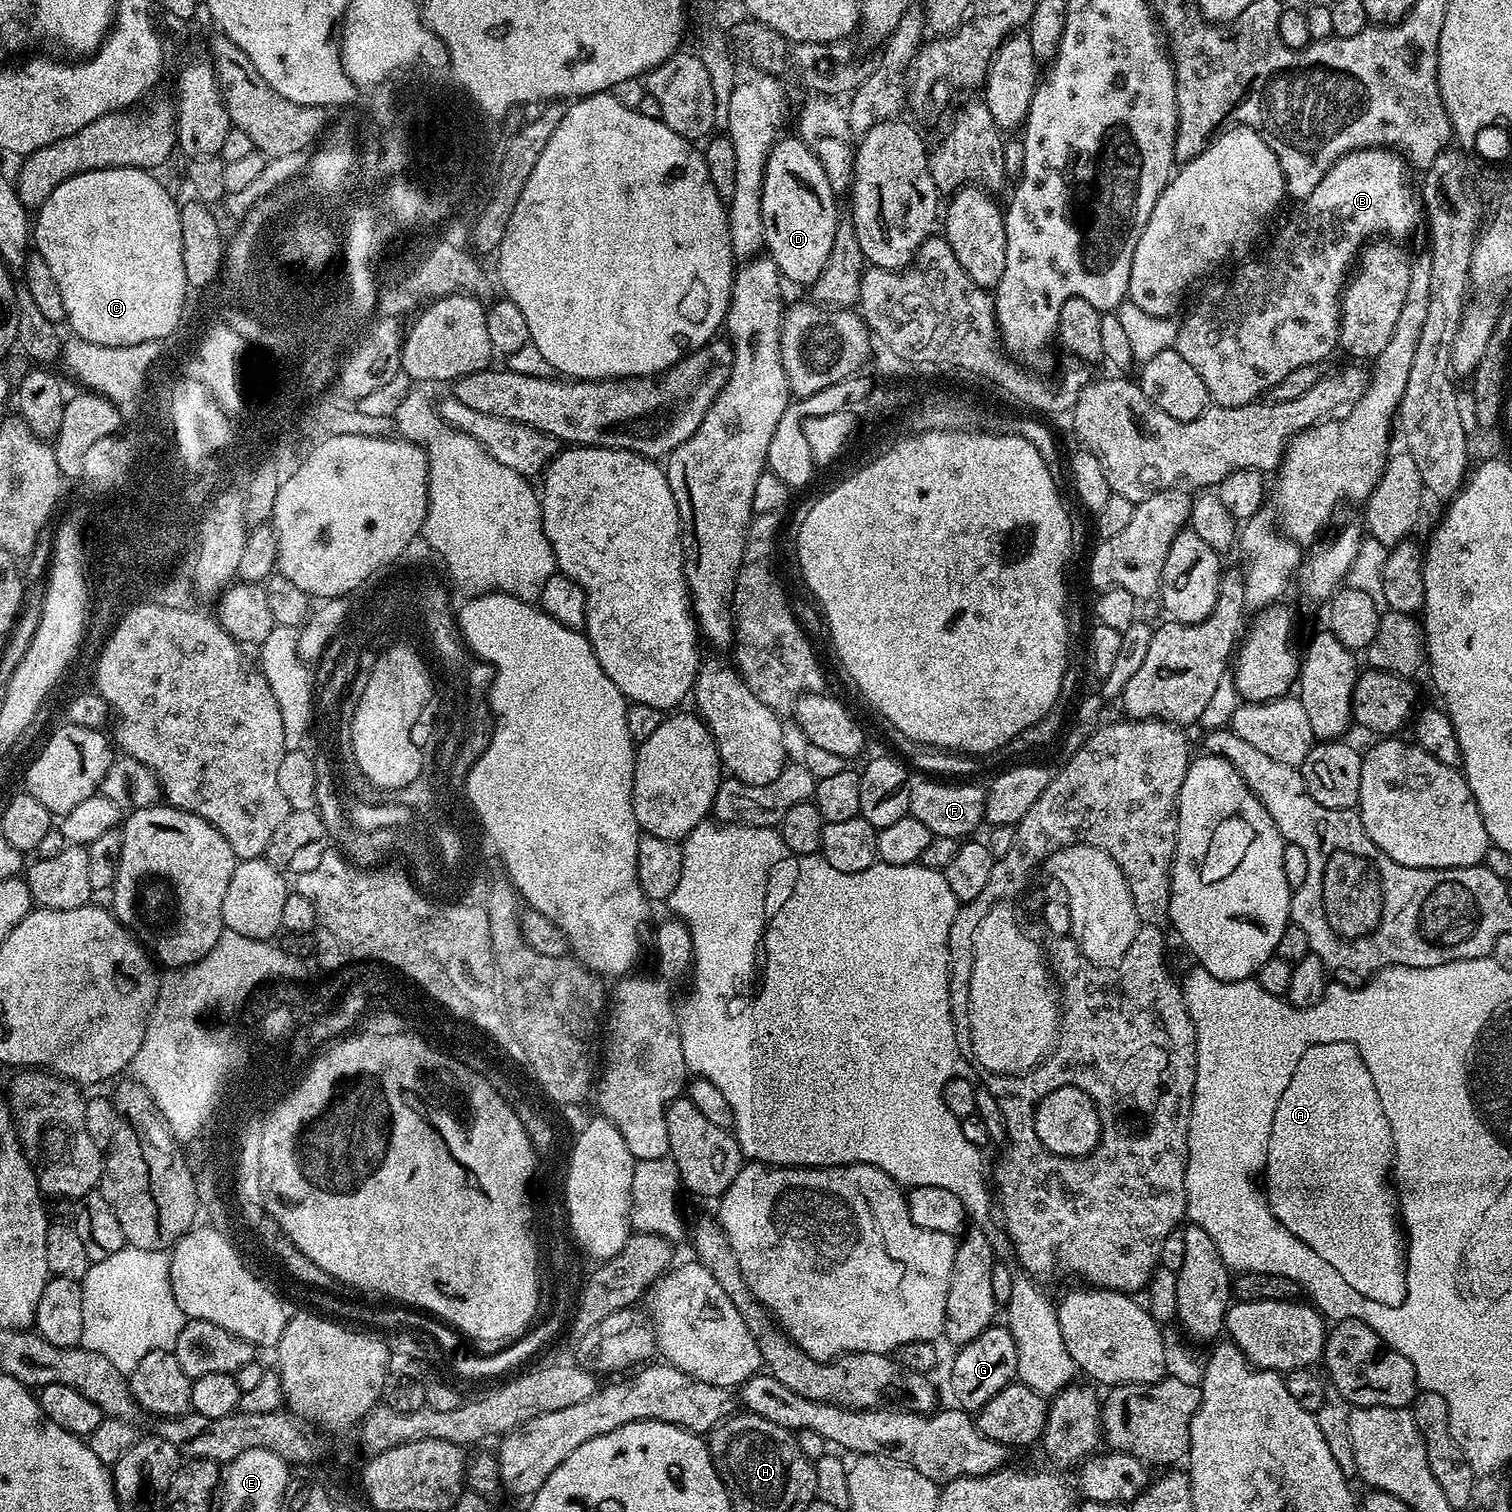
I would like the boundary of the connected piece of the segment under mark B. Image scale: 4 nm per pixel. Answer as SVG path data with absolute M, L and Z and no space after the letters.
M1377 146L1374 148L1356 148L1352 152L1347 152L1342 158L1332 161L1330 170L1322 178L1322 182L1314 187L1314 192L1308 197L1301 199L1296 209L1288 216L1288 221L1280 228L1281 240L1276 240L1257 260L1248 260L1245 264L1240 264L1232 272L1229 280L1220 280L1188 313L1185 314L1184 320L1179 321L1180 329L1176 335L1176 343L1174 345L1178 354L1182 354L1182 358L1186 358L1186 362L1190 362L1190 366L1194 366L1194 370L1198 370L1202 382L1206 382L1206 390L1208 391L1211 403L1221 408L1233 408L1234 406L1242 406L1243 404L1251 404L1259 401L1260 396L1267 393L1278 382L1282 382L1282 378L1286 378L1286 374L1290 374L1290 370L1298 370L1298 366L1303 364L1317 365L1320 360L1330 355L1332 347L1337 347L1340 338L1340 298L1344 294L1344 285L1348 283L1348 277L1353 271L1354 265L1360 255L1360 249L1365 243L1373 238L1388 237L1401 238L1400 236L1408 236L1416 228L1420 216L1422 220L1422 200L1412 189L1412 172L1409 161L1405 159L1399 151L1393 150L1388 146Z

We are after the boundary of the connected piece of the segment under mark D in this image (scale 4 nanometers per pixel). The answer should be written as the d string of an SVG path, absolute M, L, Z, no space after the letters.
M799 135L777 139L769 150L762 178L761 216L763 247L785 281L811 286L823 273L838 223L837 195L826 182L826 170Z

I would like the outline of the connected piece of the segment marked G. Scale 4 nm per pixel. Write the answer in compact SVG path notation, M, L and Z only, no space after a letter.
M1006 1326L986 1329L974 1342L963 1345L957 1352L960 1353L952 1360L952 1392L956 1395L955 1403L969 1414L975 1414L985 1408L1002 1389L1017 1379L1018 1346L1014 1346L1014 1338Z

